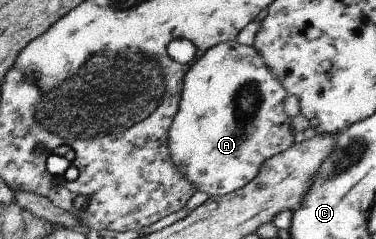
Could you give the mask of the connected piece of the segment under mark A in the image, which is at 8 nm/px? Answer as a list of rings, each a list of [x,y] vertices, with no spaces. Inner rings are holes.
[[[232,40],[211,46],[204,51],[204,54],[201,54],[194,62],[185,67],[177,111],[167,132],[167,147],[174,166],[187,178],[187,181],[190,181],[196,187],[196,191],[204,191],[208,197],[219,197],[226,193],[232,193],[244,186],[254,178],[264,160],[285,151],[294,142],[294,126],[291,125],[292,118],[286,117],[284,110],[282,110],[282,101],[285,96],[288,96],[287,91],[272,76],[267,66],[264,66],[260,55],[252,45],[240,45],[235,40]]]

